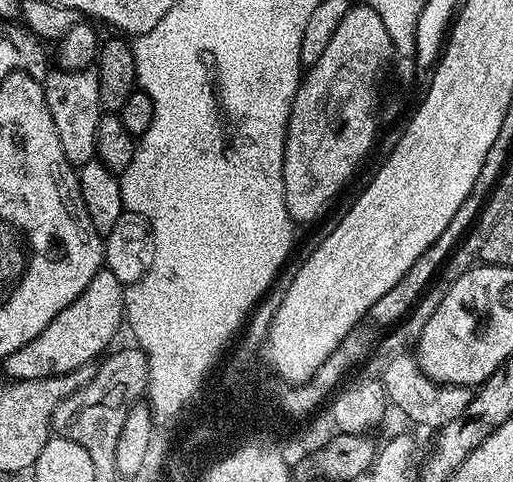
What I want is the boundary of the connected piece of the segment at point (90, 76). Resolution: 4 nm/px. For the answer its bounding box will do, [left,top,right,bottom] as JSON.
[42,68,101,167]

